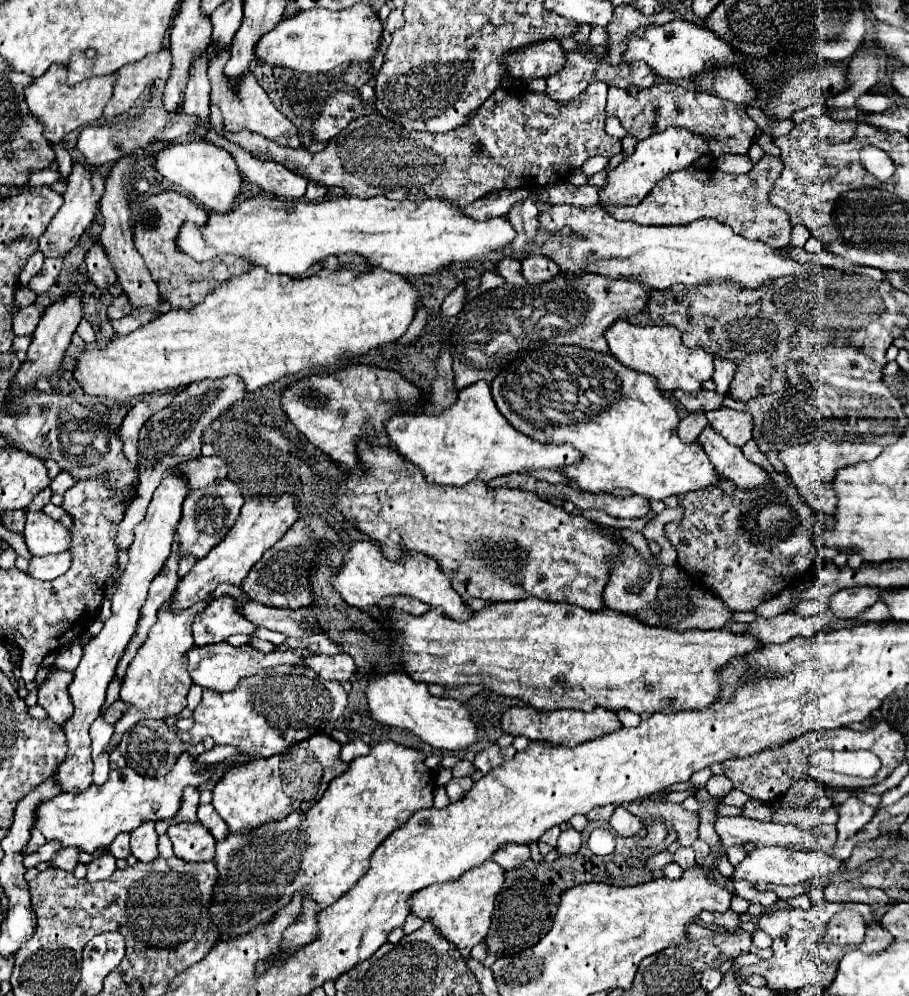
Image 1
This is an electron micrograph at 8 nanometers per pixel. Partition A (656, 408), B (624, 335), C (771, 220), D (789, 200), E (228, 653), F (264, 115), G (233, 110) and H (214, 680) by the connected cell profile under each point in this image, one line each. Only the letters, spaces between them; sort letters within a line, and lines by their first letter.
A
B
C
D
E H
F G

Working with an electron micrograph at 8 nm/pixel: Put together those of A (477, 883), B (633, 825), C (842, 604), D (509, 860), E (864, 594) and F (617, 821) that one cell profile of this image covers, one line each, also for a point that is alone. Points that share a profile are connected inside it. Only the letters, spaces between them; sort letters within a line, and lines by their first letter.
A
B F
C E
D

